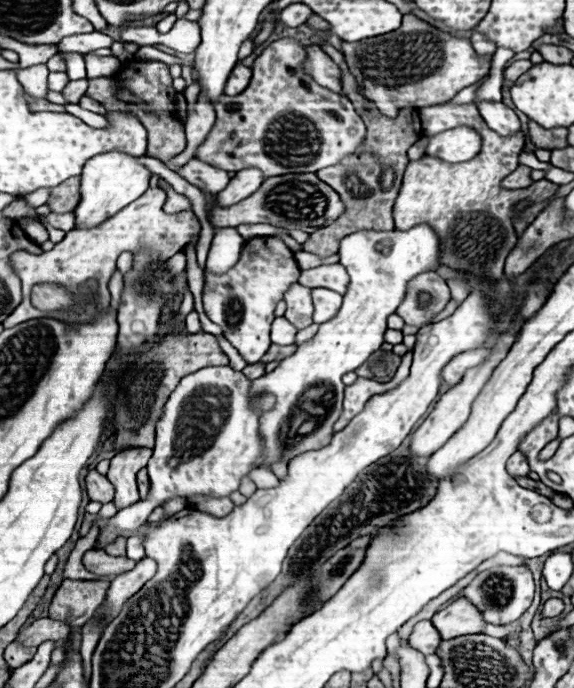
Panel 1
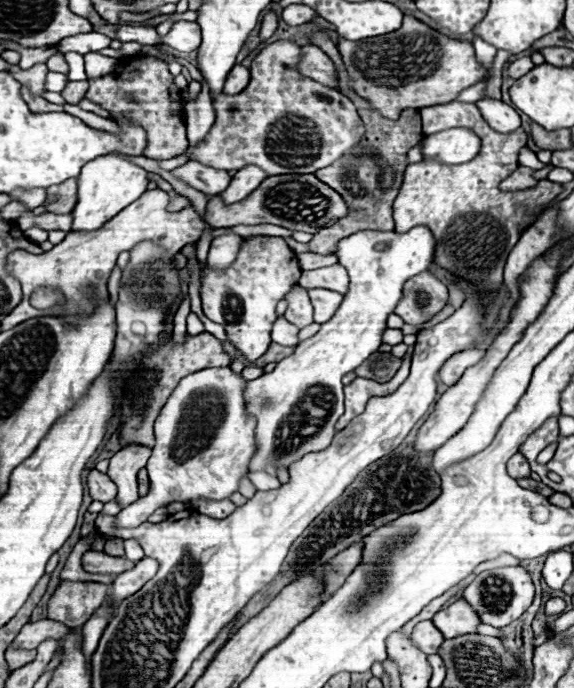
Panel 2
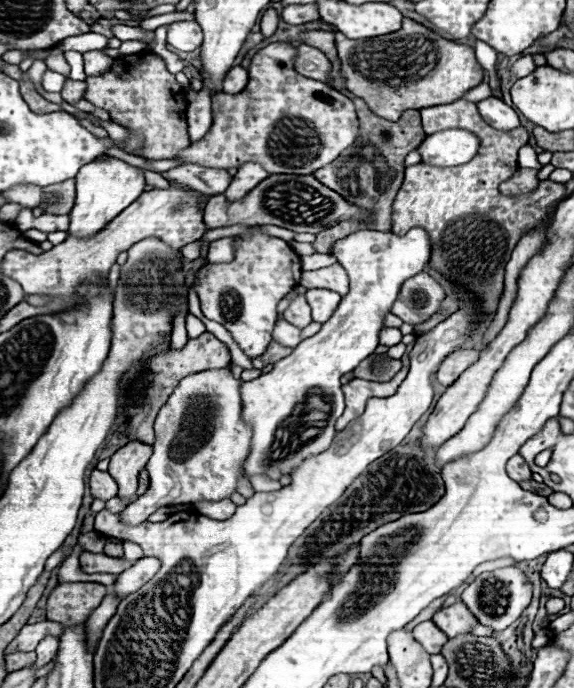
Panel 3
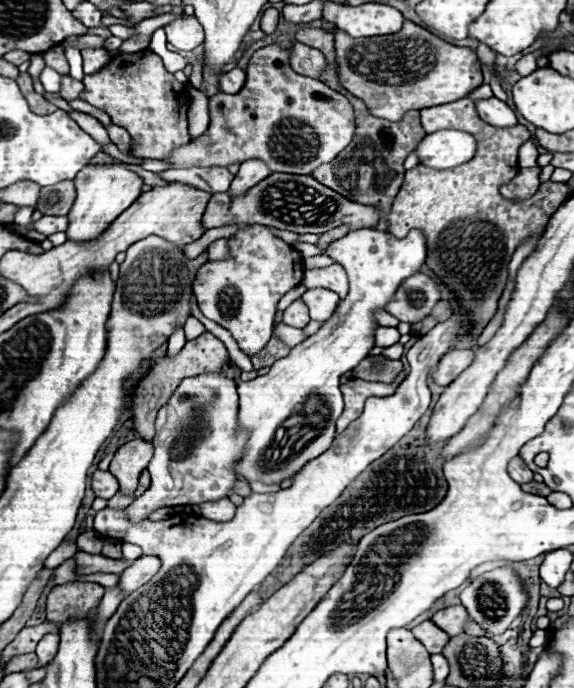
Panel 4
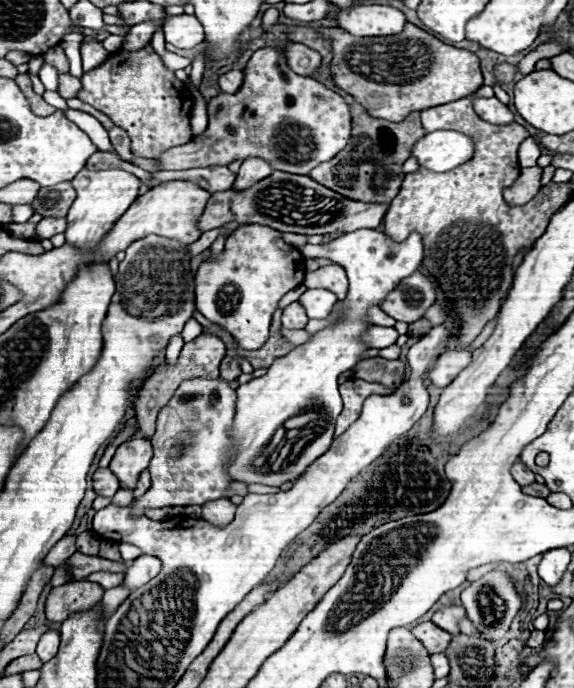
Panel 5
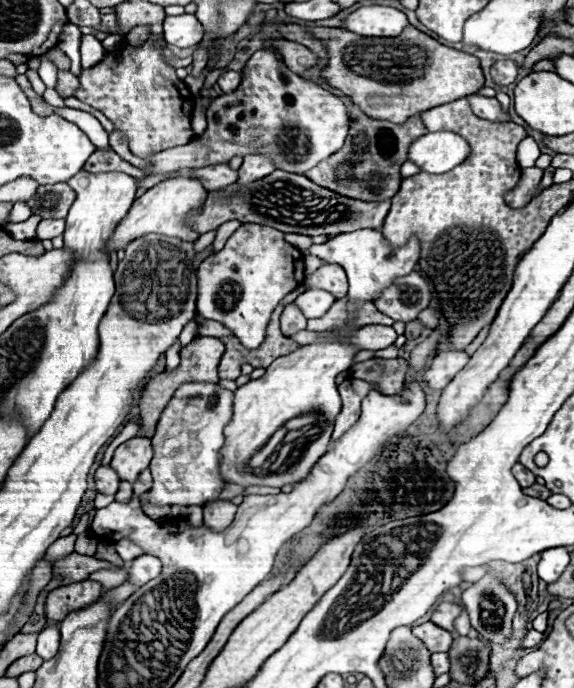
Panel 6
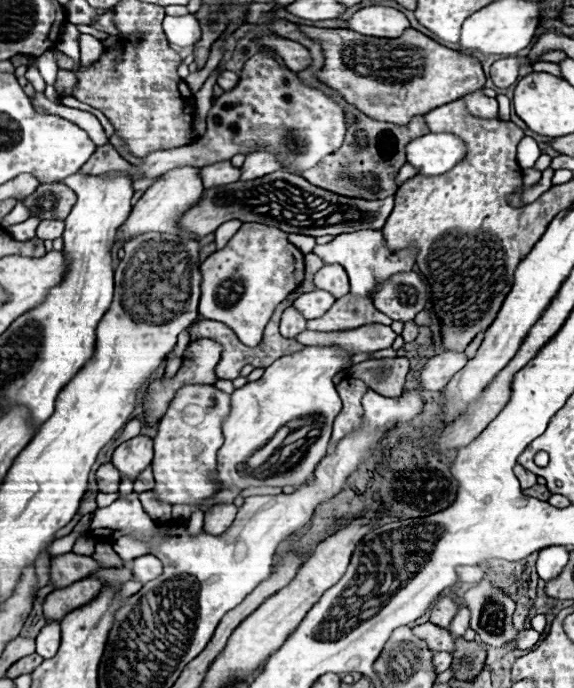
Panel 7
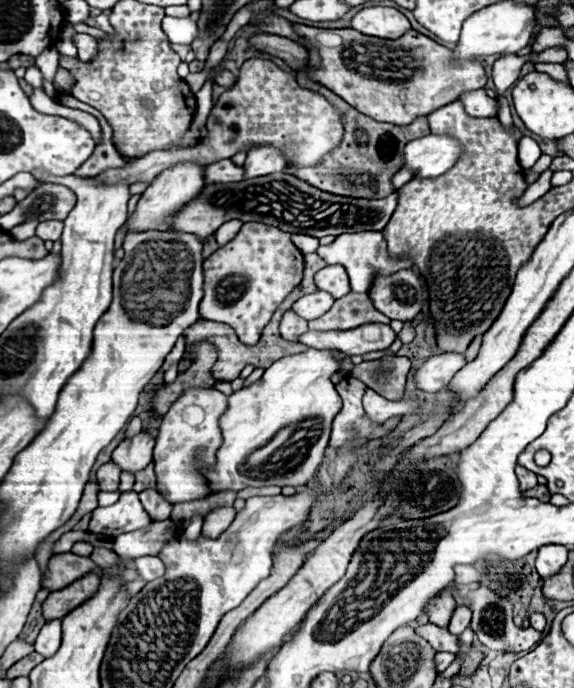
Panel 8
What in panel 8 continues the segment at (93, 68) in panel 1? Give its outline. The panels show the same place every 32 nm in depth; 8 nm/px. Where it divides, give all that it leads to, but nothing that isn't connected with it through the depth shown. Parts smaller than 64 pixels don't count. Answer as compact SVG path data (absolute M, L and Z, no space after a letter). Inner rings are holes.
M78 34L74 38L76 46L78 46L78 54L80 54L80 60L82 62L90 62L96 58L96 52L98 52L98 42L96 38L88 36L88 34Z

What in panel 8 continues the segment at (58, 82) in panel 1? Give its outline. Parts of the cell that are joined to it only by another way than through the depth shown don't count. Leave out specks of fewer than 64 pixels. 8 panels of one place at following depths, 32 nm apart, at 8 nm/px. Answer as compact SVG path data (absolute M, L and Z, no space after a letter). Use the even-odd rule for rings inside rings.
M54 48L44 50L44 52L36 58L36 66L40 68L42 76L44 76L48 82L52 82L52 80L54 80L54 74L56 74L56 70L58 70L58 52L56 52Z

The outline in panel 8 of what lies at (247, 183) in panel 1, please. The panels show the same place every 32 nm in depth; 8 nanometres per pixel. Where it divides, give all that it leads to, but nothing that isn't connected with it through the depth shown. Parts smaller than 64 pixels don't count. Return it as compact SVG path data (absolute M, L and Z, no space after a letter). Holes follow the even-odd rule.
M258 146L250 150L244 162L244 180L282 172L284 168L286 168L286 160L282 158L280 150L276 150L274 146Z

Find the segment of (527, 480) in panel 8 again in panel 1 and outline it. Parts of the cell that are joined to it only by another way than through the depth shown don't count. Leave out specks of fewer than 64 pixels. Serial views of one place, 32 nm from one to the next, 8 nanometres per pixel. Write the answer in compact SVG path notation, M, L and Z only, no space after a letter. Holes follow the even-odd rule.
M516 452L510 460L508 460L508 472L512 476L528 476L530 474L530 466L528 466L528 458L522 452Z

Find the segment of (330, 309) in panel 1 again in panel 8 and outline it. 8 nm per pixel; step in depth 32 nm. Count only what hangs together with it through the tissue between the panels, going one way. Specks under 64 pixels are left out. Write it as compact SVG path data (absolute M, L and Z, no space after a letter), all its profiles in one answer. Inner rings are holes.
M318 290L314 294L306 294L300 300L296 300L292 310L306 320L316 320L316 318L324 316L332 308L332 304L334 304L334 298L330 298L330 294Z

